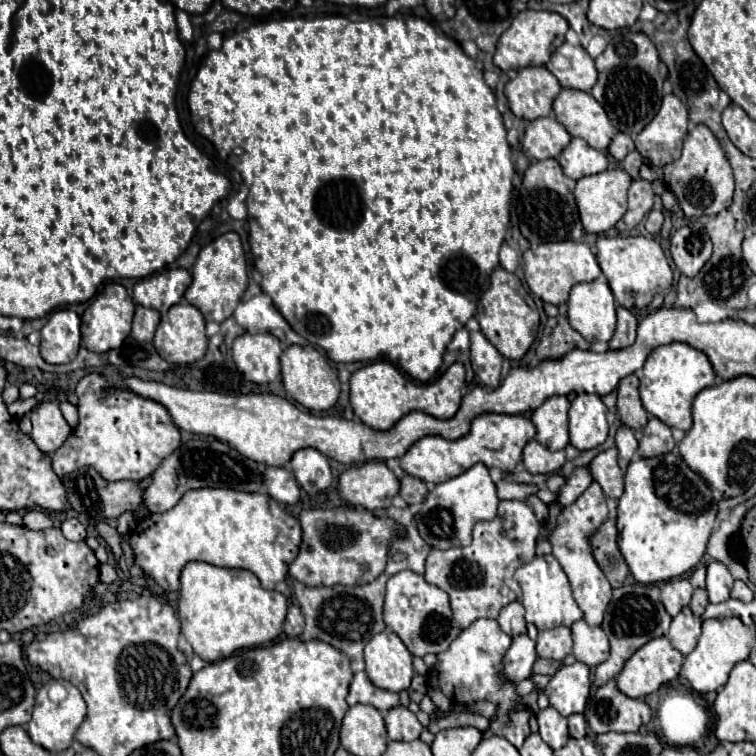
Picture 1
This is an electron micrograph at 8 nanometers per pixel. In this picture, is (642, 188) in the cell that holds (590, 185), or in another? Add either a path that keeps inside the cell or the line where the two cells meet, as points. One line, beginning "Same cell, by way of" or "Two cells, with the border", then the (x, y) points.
Two cells, with the border (615, 228), (616, 224), (618, 224), (618, 222), (624, 217), (624, 214), (626, 213), (627, 193), (633, 181)

